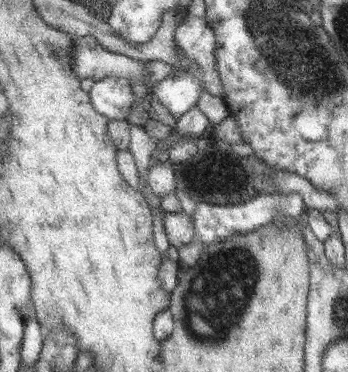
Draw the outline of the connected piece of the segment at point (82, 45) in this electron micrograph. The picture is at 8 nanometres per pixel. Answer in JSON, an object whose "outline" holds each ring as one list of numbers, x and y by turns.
{"outline":[[92,35,74,41,74,52,70,53,70,66,80,79,91,77,94,80,105,77,122,77,126,80,141,81,149,91,154,83,144,80,145,63,135,61,126,54,108,50]]}

